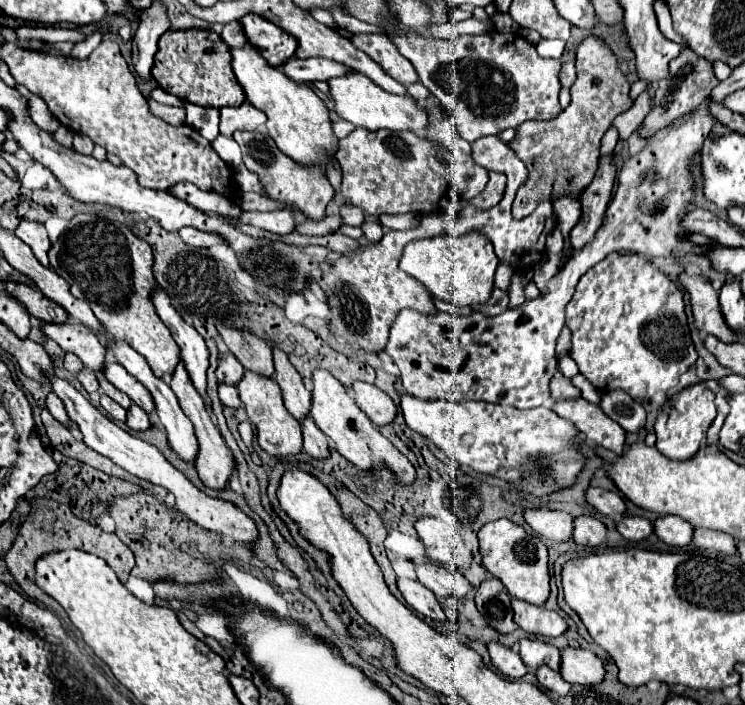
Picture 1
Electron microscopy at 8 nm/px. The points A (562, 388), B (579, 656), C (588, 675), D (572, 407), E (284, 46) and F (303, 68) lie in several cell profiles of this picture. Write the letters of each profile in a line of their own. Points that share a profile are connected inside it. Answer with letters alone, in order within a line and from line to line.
A
B C
D
E
F

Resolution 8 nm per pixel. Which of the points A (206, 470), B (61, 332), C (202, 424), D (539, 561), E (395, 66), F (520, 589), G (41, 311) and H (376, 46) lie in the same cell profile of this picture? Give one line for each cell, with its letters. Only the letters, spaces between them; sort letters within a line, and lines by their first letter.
A C
B
D F
E H
G

